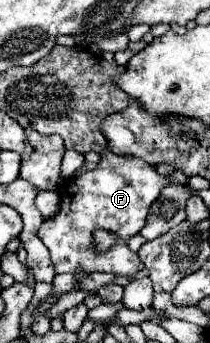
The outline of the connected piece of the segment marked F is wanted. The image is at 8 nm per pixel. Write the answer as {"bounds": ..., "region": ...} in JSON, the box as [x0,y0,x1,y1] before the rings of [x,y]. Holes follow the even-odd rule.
{"bounds":[39,151,169,275],"region":[[[103,151],[101,161],[93,171],[83,173],[73,181],[73,191],[63,191],[61,209],[53,219],[43,221],[39,239],[51,253],[55,273],[113,273],[133,275],[143,269],[139,255],[127,247],[127,239],[137,235],[145,225],[151,203],[159,197],[161,189],[169,185],[149,163],[139,157],[119,157],[113,151]],[[105,229],[116,233],[118,241],[106,253],[96,253],[93,233]]]}

